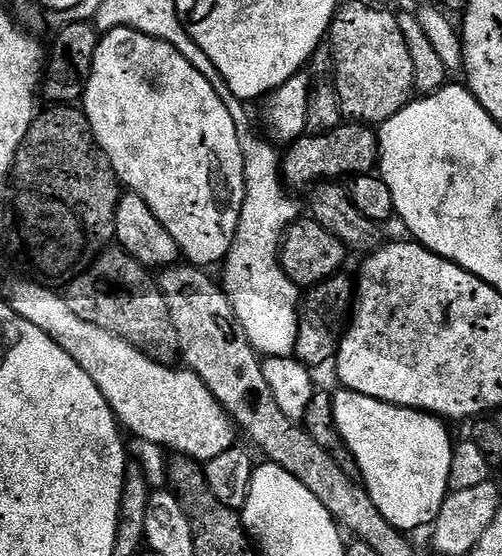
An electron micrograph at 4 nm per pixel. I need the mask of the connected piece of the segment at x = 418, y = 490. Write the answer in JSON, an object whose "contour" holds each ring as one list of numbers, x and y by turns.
{"contour":[[338,390,333,393,333,397,334,421,338,433,342,435,342,440,360,466,361,483,372,502,376,502,376,510,380,510,380,514,388,518,392,527,403,534,411,534,410,532,425,524,426,527,433,525,450,492,455,441,450,440,450,432,446,429,447,421,430,412,418,412,414,408,401,408,395,404,380,402,376,398,368,398,368,394]]}

